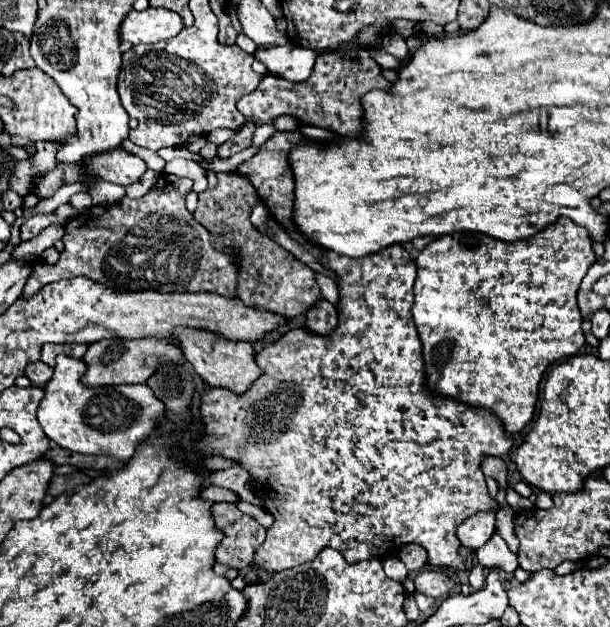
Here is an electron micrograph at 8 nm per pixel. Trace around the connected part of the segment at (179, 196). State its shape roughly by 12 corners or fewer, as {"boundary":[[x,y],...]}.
{"boundary":[[192,179],[66,223],[56,265],[120,291],[236,297],[238,267],[186,209]]}

